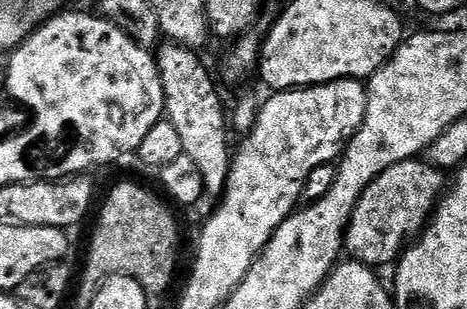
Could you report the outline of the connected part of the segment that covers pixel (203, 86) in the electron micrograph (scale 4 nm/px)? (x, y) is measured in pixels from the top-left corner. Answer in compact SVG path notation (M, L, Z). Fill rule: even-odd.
M171 41L163 44L156 55L156 64L164 86L164 113L166 122L174 125L182 141L184 155L190 158L202 175L205 196L219 197L224 194L228 174L232 168L233 148L228 148L230 119L224 115L224 103L216 92L216 83L210 72L204 68L195 50L182 47Z

